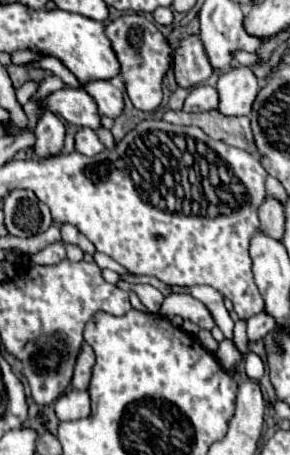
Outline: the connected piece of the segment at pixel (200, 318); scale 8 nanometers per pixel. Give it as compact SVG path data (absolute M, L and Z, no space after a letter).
M170 294L170 296L166 296L166 300L160 308L160 316L168 318L168 320L172 320L174 316L180 316L184 320L192 320L200 328L206 328L206 330L214 328L214 318L212 318L210 310L200 300L192 298L190 294Z

